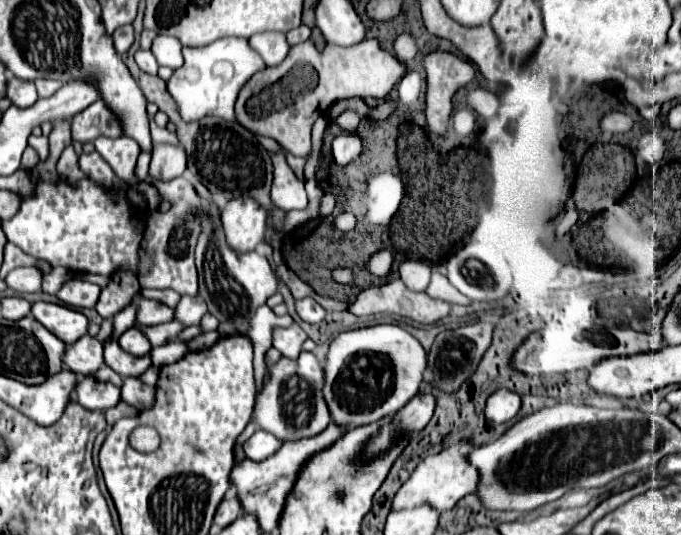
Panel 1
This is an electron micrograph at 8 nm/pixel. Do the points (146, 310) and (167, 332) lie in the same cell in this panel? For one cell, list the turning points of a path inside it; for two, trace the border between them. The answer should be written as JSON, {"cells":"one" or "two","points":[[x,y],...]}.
{"cells":"two","points":[[137,324],[153,326],[162,325],[163,323],[174,320]]}

